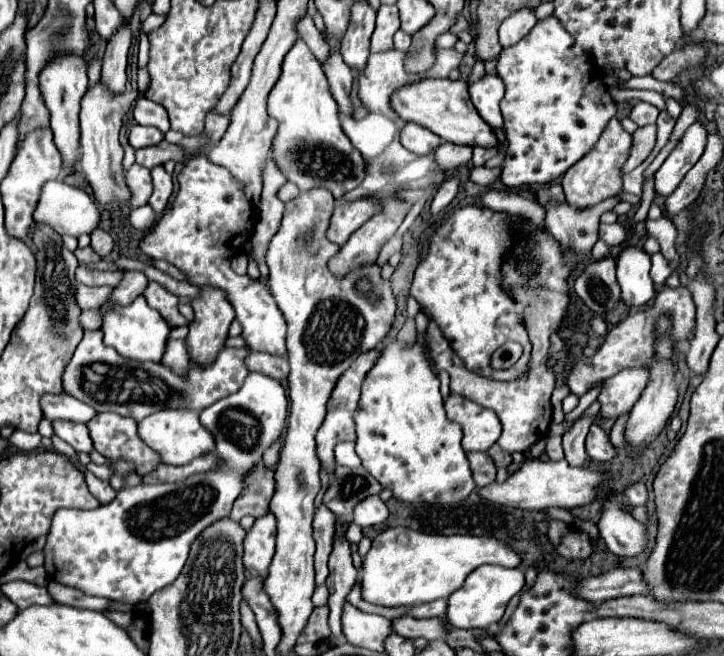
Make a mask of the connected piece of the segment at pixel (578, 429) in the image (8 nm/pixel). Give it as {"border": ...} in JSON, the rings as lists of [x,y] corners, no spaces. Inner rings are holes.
{"border":[[[581,416],[562,436],[562,447],[565,450],[565,458],[571,466],[581,466],[589,460],[585,452],[585,436],[589,432],[589,426],[593,424],[593,416]]]}

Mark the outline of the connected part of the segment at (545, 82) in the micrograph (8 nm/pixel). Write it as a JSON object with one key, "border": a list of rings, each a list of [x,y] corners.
{"border":[[[555,16],[539,20],[527,38],[499,54],[497,76],[505,84],[501,112],[509,144],[501,182],[507,188],[549,184],[561,178],[593,150],[599,134],[617,114],[617,106],[603,82],[603,70]]]}

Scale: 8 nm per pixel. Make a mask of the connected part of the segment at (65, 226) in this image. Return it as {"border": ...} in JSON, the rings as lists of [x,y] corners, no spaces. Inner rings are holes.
{"border":[[[51,180],[43,186],[35,214],[33,214],[35,222],[51,226],[57,234],[71,234],[77,238],[81,234],[91,234],[97,228],[99,218],[101,218],[101,212],[99,212],[99,206],[95,204],[95,200],[85,190],[75,188],[75,186],[67,186],[61,180]]]}

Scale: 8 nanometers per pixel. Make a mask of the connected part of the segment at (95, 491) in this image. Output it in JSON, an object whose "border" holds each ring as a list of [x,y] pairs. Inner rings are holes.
{"border":[[[91,472],[85,474],[85,480],[87,480],[87,486],[89,486],[89,492],[101,502],[101,504],[109,504],[117,492],[109,486],[109,482],[101,482],[99,478],[95,478]]]}

